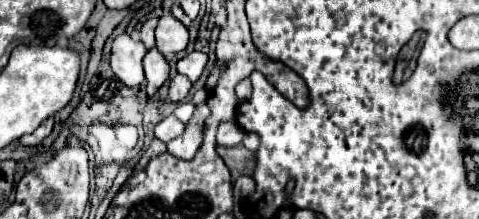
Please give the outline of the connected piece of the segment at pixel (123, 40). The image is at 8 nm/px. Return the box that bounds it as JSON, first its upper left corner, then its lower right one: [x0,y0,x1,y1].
[110,33,148,87]

